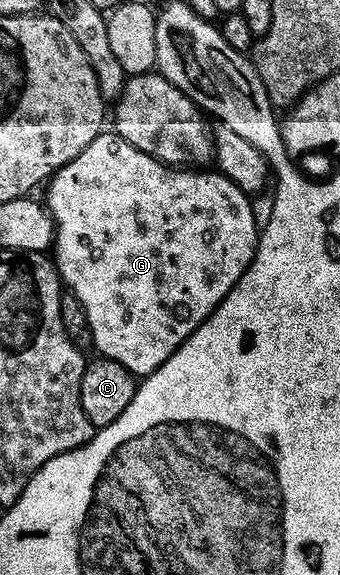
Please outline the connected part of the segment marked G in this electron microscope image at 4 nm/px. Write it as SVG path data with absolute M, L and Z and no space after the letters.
M104 131L77 155L65 167L61 167L46 182L47 198L45 204L51 220L55 222L55 239L53 242L53 260L59 271L59 280L69 288L70 296L75 297L85 307L85 315L91 328L91 343L100 354L125 367L136 375L155 373L171 356L182 347L185 339L193 335L195 328L215 310L229 295L231 288L241 279L241 275L255 258L255 248L259 245L261 226L253 219L252 198L241 191L228 177L218 171L196 171L191 167L172 167L163 165L157 159L137 151L133 143L121 139L114 131Z

